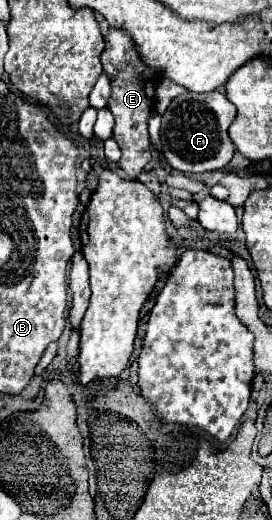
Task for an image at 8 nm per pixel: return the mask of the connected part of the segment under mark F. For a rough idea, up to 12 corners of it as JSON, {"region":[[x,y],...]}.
{"region":[[218,90],[174,98],[160,130],[166,162],[224,168],[234,104]]}

